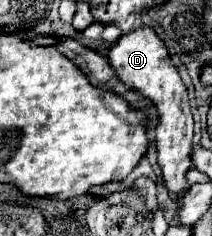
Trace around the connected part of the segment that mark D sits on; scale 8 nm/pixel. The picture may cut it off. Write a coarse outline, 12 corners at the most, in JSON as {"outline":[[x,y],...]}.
{"outline":[[153,29],[109,49],[117,77],[157,107],[169,195],[189,191],[193,115]]}

